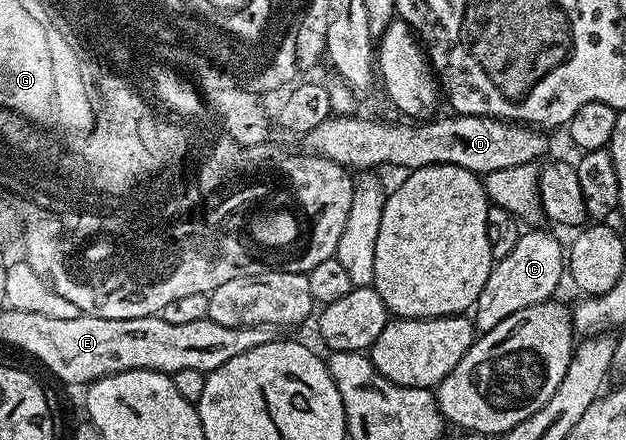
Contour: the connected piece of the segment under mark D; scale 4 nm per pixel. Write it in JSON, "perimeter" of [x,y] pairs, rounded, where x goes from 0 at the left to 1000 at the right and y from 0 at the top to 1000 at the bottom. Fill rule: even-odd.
{"perimeter":[[[738,257],[709,266],[704,275],[684,270],[676,280],[629,284],[623,275],[586,275],[581,266],[569,264],[532,261],[508,289],[502,289],[502,298],[489,311],[490,345],[506,357],[527,361],[542,375],[561,380],[569,389],[594,389],[602,382],[599,375],[634,375],[636,382],[645,384],[644,389],[673,384],[682,375],[730,375],[752,393],[778,398],[789,389],[802,389],[808,380],[861,368],[861,357],[875,339],[877,305],[874,300],[823,275],[800,275],[797,266],[765,266]]]}

